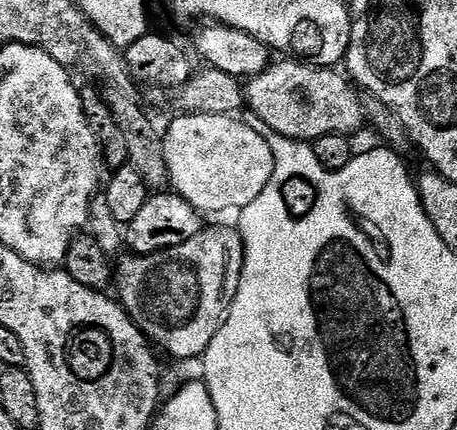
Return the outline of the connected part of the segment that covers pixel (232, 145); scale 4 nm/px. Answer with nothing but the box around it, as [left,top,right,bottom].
[163,112,275,214]

